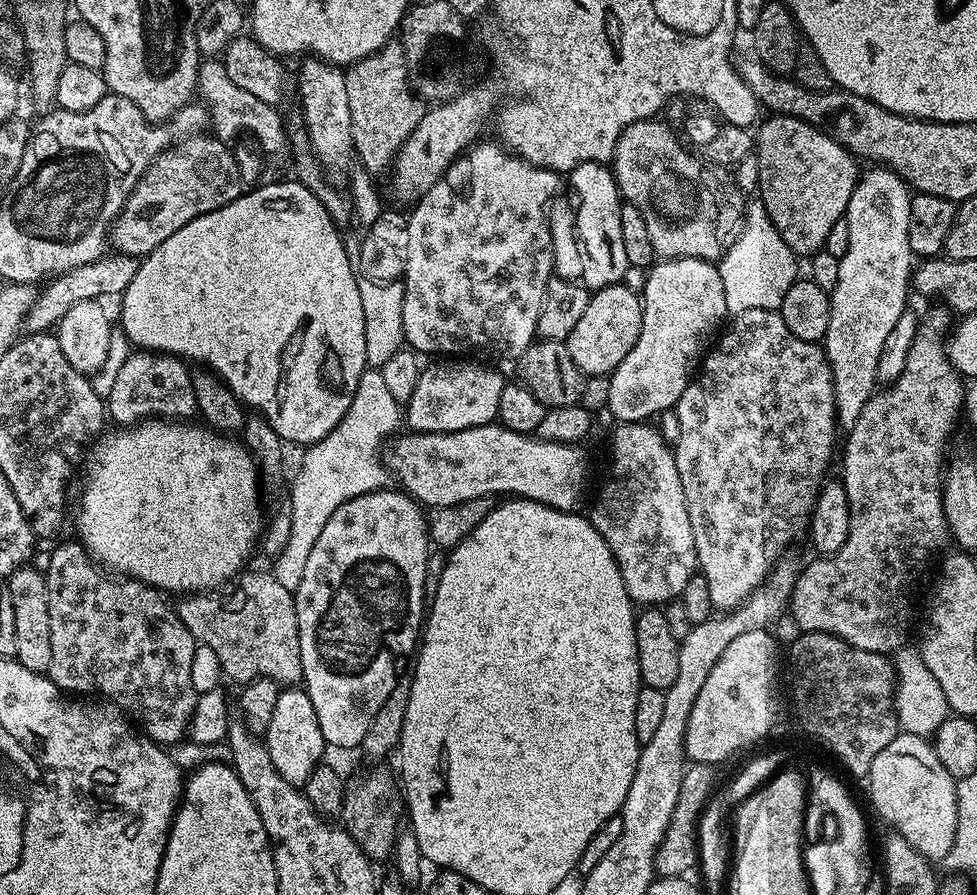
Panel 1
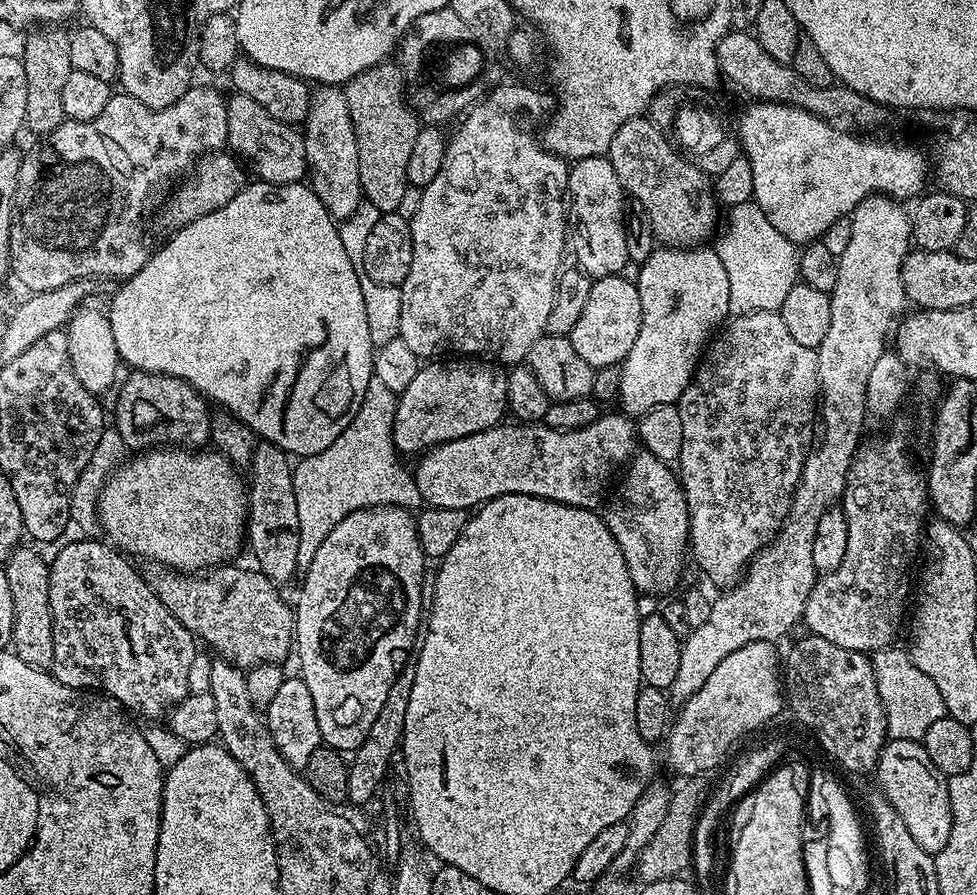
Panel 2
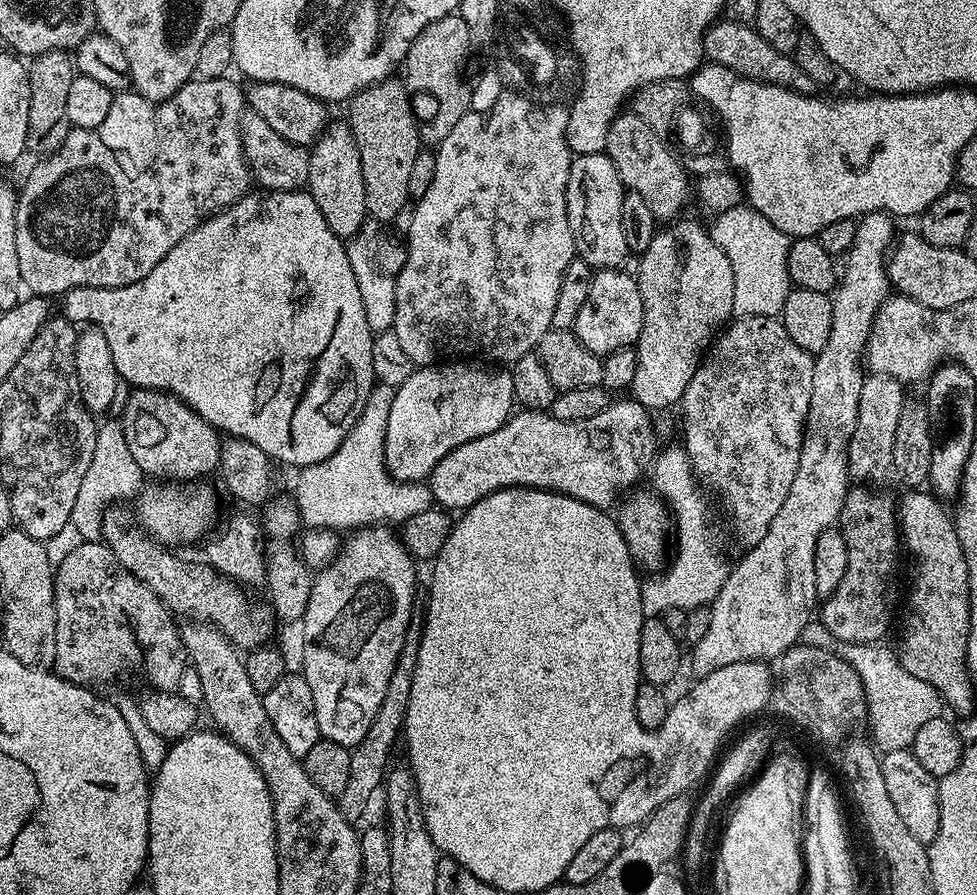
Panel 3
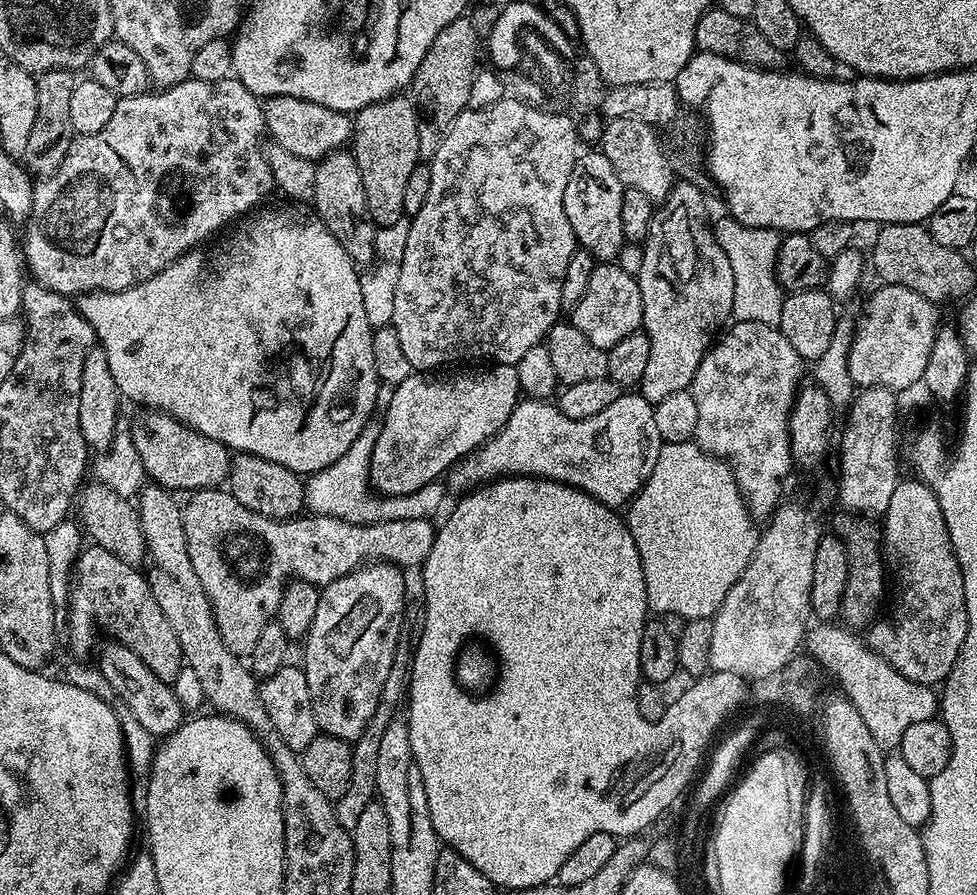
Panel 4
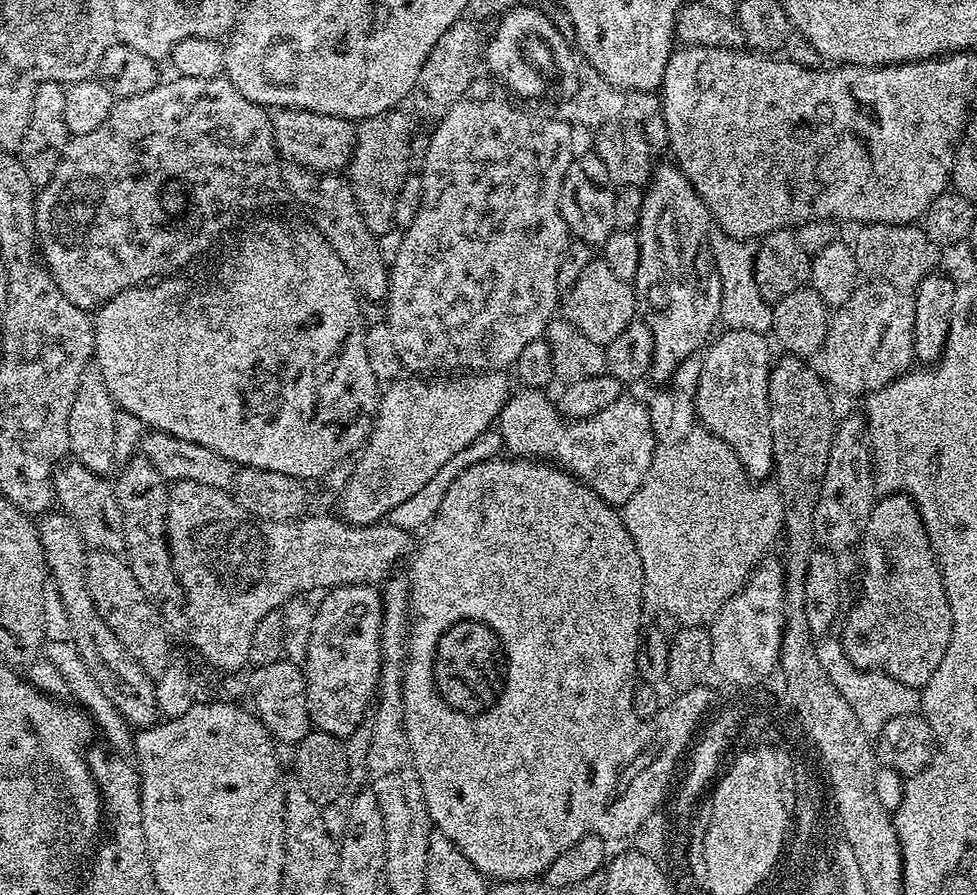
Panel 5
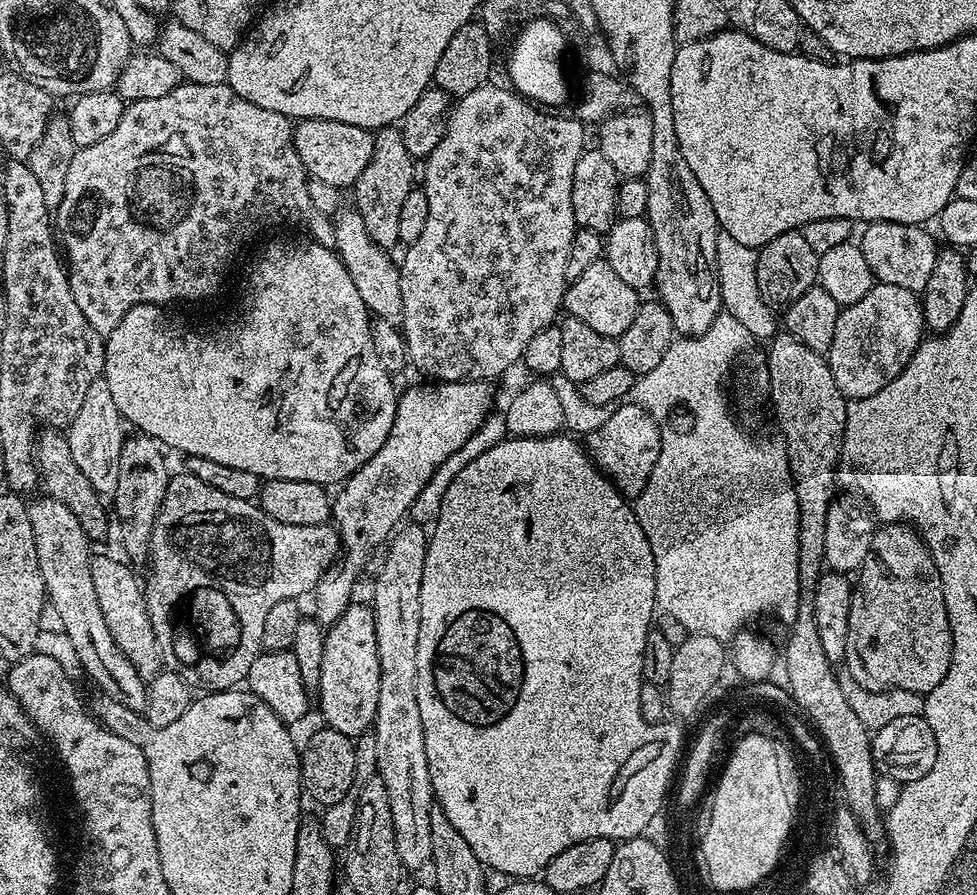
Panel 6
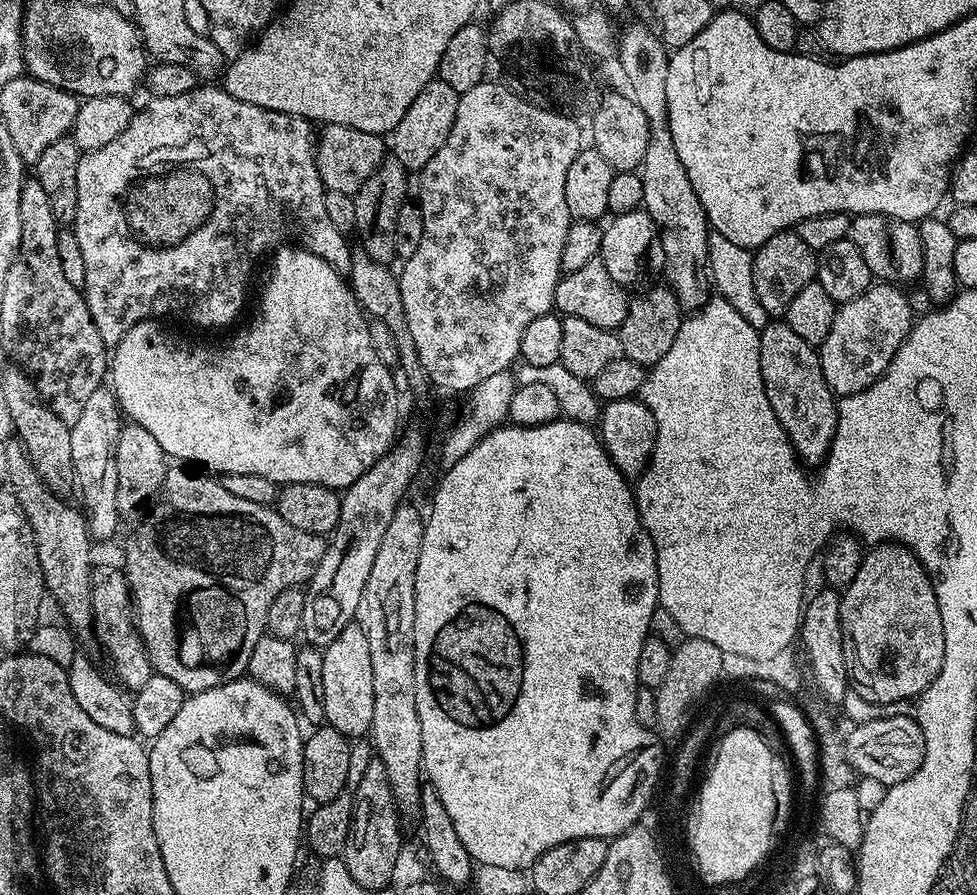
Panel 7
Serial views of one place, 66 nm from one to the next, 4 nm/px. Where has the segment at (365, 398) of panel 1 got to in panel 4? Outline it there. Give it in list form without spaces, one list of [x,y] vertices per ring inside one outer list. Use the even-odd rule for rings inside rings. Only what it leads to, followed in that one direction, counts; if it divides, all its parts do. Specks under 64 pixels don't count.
[[[370,422],[354,438],[350,450],[330,466],[321,468],[307,477],[304,485],[304,498],[309,513],[318,516],[342,518],[351,524],[377,524],[391,520],[409,520],[410,518],[432,518],[444,504],[443,483],[433,482],[414,490],[409,496],[382,496],[377,494],[369,479],[371,474],[372,451],[374,442],[378,442],[379,423]]]

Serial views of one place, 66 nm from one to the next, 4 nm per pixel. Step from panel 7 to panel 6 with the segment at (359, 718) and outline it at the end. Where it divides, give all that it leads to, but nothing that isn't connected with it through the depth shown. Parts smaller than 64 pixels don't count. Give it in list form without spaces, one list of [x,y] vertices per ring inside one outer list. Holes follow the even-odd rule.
[[[367,603],[349,604],[347,610],[334,621],[324,633],[324,649],[322,650],[322,678],[320,679],[320,712],[324,715],[323,723],[342,734],[359,738],[364,731],[371,729],[376,723],[378,710],[378,686],[380,685],[380,662],[378,642],[376,641],[376,618]]]

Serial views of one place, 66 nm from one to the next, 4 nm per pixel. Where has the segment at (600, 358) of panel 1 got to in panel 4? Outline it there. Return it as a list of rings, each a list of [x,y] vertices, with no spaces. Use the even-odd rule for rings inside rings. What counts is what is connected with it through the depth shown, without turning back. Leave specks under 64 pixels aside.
[[[597,263],[594,274],[590,274],[590,283],[586,285],[586,294],[582,294],[582,302],[571,309],[570,322],[599,348],[607,350],[622,342],[626,334],[637,331],[644,323],[639,279],[622,270],[619,263]]]

